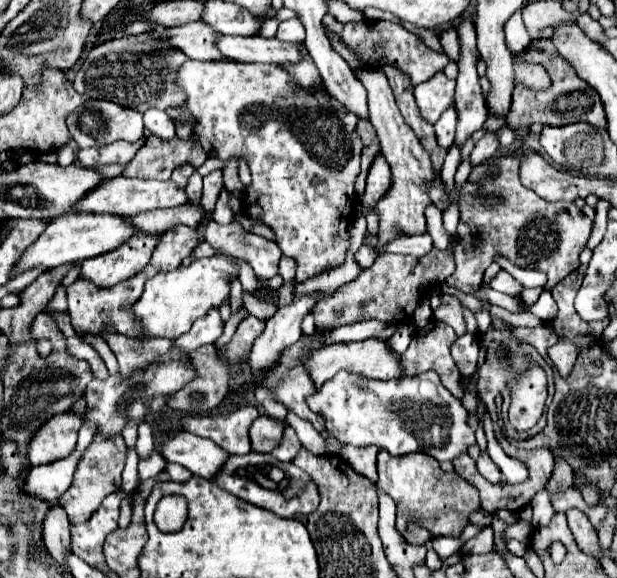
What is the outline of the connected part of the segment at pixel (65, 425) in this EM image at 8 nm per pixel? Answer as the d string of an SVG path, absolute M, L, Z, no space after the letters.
M68 412L68 414L58 414L56 418L50 418L32 438L32 446L28 448L28 458L32 466L40 464L50 464L60 458L66 458L72 454L76 448L78 440L78 430L82 426L80 414Z

